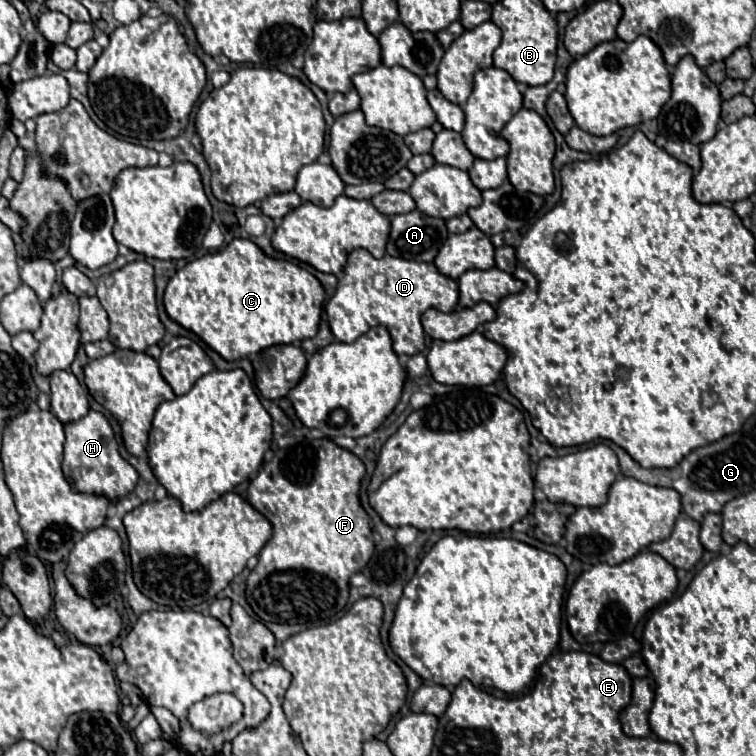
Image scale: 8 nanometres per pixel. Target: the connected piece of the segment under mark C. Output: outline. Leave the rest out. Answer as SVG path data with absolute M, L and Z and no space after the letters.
M234 239L218 253L208 253L182 267L166 285L164 309L172 321L196 333L212 351L226 361L236 361L272 345L290 345L316 335L324 303L318 279L286 259L266 257L250 239Z

